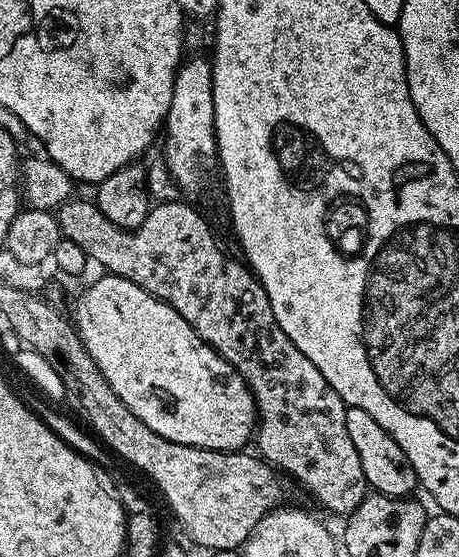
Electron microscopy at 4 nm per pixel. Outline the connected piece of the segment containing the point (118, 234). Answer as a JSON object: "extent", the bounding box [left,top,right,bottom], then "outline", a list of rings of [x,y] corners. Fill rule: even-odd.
{"extent":[57,196,369,516],"outline":[[[75,196],[57,211],[59,232],[62,237],[73,240],[73,244],[78,244],[94,265],[96,262],[104,266],[102,269],[106,273],[133,280],[133,284],[145,288],[145,292],[154,298],[167,302],[195,329],[201,340],[208,342],[222,358],[233,364],[255,398],[257,433],[253,442],[259,445],[258,456],[287,478],[296,478],[305,489],[311,490],[312,496],[325,509],[340,516],[352,514],[367,499],[369,487],[365,472],[361,472],[357,448],[353,448],[353,440],[349,440],[349,428],[345,428],[347,403],[327,383],[325,376],[317,372],[313,360],[309,360],[309,356],[285,336],[281,324],[277,324],[277,316],[273,316],[269,296],[259,279],[242,261],[226,258],[222,248],[215,243],[210,224],[189,203],[181,201],[160,201],[152,205],[139,229],[126,230],[104,216],[94,201],[87,199],[86,202]]]}

